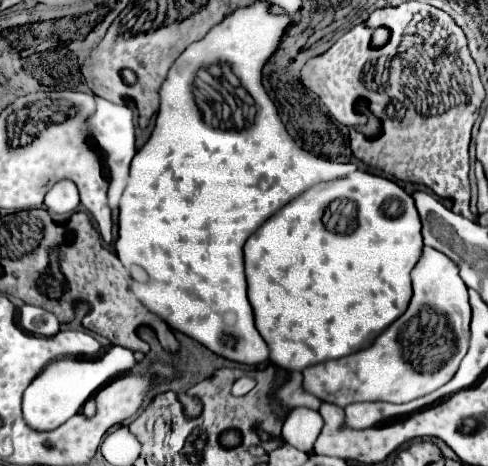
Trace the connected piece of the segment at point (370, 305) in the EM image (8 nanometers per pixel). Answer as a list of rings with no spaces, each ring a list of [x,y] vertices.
[[[351,172],[333,182],[315,184],[265,220],[245,242],[245,276],[255,324],[271,350],[271,362],[297,370],[353,354],[371,344],[395,322],[411,300],[411,270],[423,248],[421,222],[413,198],[393,180],[369,172]]]

